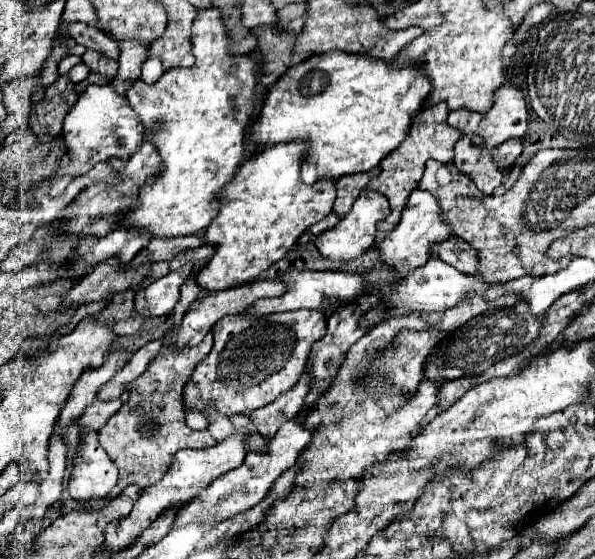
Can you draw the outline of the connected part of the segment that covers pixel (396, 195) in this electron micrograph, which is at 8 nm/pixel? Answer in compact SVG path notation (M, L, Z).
M437 103L437 105L423 107L417 113L417 117L415 117L415 121L411 125L409 137L381 161L381 173L369 181L367 189L383 193L391 203L389 217L379 221L379 225L377 225L379 231L391 231L399 223L401 211L407 205L407 197L417 187L417 183L419 183L419 179L421 179L421 175L425 171L425 161L427 159L437 159L441 163L453 161L453 145L461 139L461 133L447 125L447 113L449 113L447 103Z

